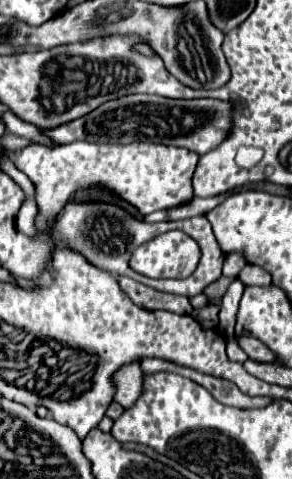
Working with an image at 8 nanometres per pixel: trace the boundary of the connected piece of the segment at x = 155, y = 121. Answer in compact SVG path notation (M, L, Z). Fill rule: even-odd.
M129 94L121 96L115 100L109 100L89 112L83 118L77 118L69 124L63 124L59 128L47 130L45 134L53 138L57 144L69 144L69 142L107 142L107 144L129 144L129 142L157 142L157 144L167 144L167 146L183 146L193 152L207 154L209 150L217 148L233 128L233 104L229 100L215 100L215 98L197 98L197 100L171 100L171 98L161 98L161 96L151 96L151 94Z

